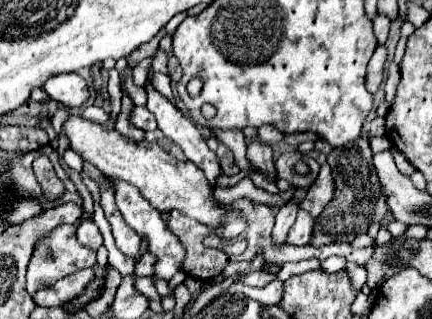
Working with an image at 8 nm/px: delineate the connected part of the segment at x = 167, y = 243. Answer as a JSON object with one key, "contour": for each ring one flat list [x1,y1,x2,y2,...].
{"contour":[[107,178,111,188,115,190,115,202,119,210,125,210,125,218,127,224,139,234,139,236,147,236,149,238,149,252,155,254,157,264,155,264,155,274,163,280,171,280,179,270,181,270,181,260,185,258,185,248,181,246,181,242,177,240,177,236,171,234,171,230,165,226,161,212,157,212,139,192,139,188,135,186,127,186,127,182,119,180,119,178]]}

